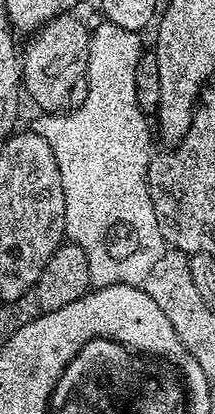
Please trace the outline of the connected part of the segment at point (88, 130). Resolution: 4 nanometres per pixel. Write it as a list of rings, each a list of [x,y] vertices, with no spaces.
[[[108,21],[101,23],[99,28],[91,31],[87,54],[87,96],[78,107],[66,113],[40,114],[33,127],[41,137],[45,137],[45,141],[49,141],[49,149],[53,149],[53,157],[57,157],[57,169],[65,189],[66,238],[85,249],[92,288],[142,285],[145,277],[149,277],[149,269],[161,261],[165,250],[147,184],[147,166],[153,158],[153,131],[147,128],[148,116],[137,105],[137,61],[143,56],[145,44],[139,40],[138,31],[119,28]]]

